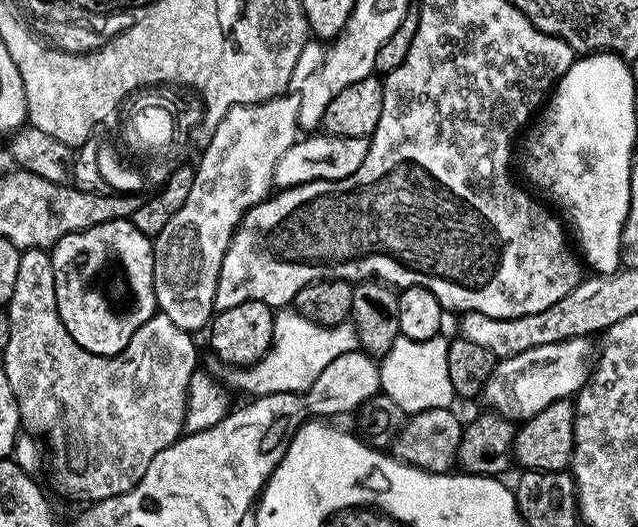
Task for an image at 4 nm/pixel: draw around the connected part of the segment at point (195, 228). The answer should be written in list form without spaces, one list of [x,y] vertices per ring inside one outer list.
[[[285,92],[279,98],[271,98],[265,102],[255,102],[254,104],[246,104],[245,106],[235,106],[230,108],[230,112],[226,112],[224,119],[218,124],[216,131],[207,139],[208,147],[204,150],[204,155],[200,158],[200,163],[195,163],[194,169],[194,188],[190,188],[190,196],[186,196],[186,204],[182,204],[182,208],[178,208],[178,212],[174,212],[174,216],[170,216],[170,221],[166,223],[166,228],[162,228],[162,232],[158,232],[154,236],[152,243],[152,255],[154,256],[154,296],[156,297],[156,309],[159,313],[165,314],[166,317],[175,321],[178,328],[189,332],[203,331],[209,325],[210,319],[214,314],[216,304],[216,289],[218,288],[218,276],[222,272],[222,260],[226,256],[226,248],[230,244],[230,240],[234,236],[234,232],[239,230],[240,222],[244,219],[244,213],[250,208],[254,208],[258,203],[263,202],[269,197],[270,191],[273,189],[274,168],[278,164],[278,160],[282,156],[282,152],[286,152],[286,148],[290,148],[298,140],[298,100],[295,93]]]

